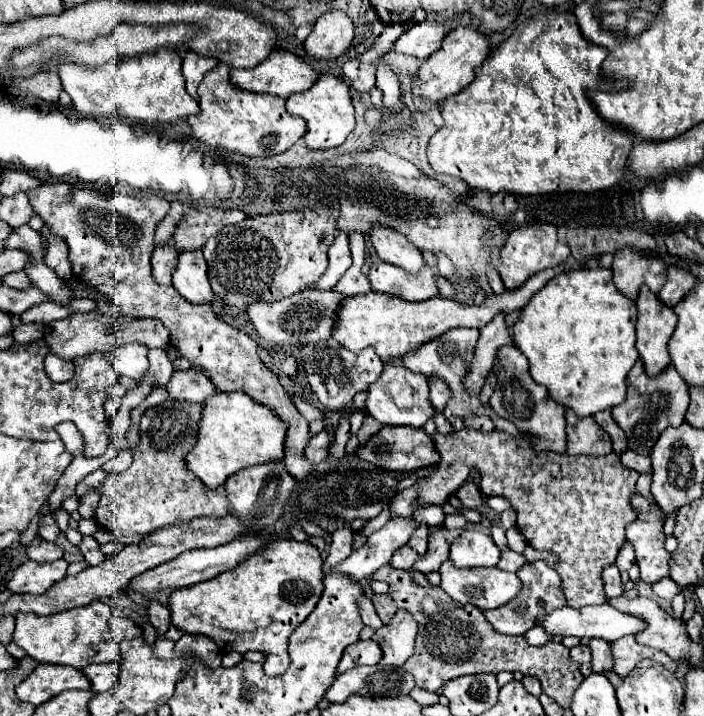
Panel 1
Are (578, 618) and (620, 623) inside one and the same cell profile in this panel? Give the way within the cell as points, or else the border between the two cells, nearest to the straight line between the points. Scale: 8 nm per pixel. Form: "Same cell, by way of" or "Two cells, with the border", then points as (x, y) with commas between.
Same cell, by way of (599, 615)

